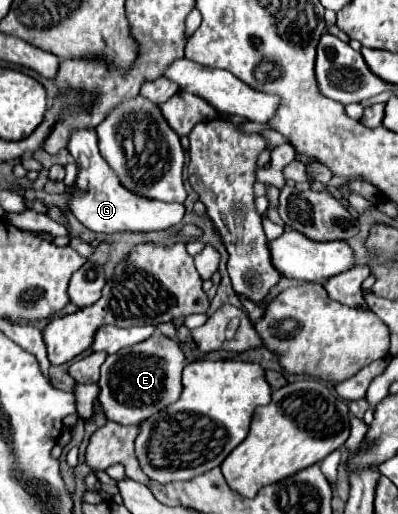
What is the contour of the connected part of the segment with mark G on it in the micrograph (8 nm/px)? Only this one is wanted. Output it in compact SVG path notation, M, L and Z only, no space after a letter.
M78 129L70 133L68 147L70 155L78 163L78 177L72 187L66 187L68 209L70 213L90 231L94 233L120 233L120 231L158 231L174 227L182 221L182 205L180 203L164 203L138 197L124 189L102 159L98 151L98 137L94 129Z

